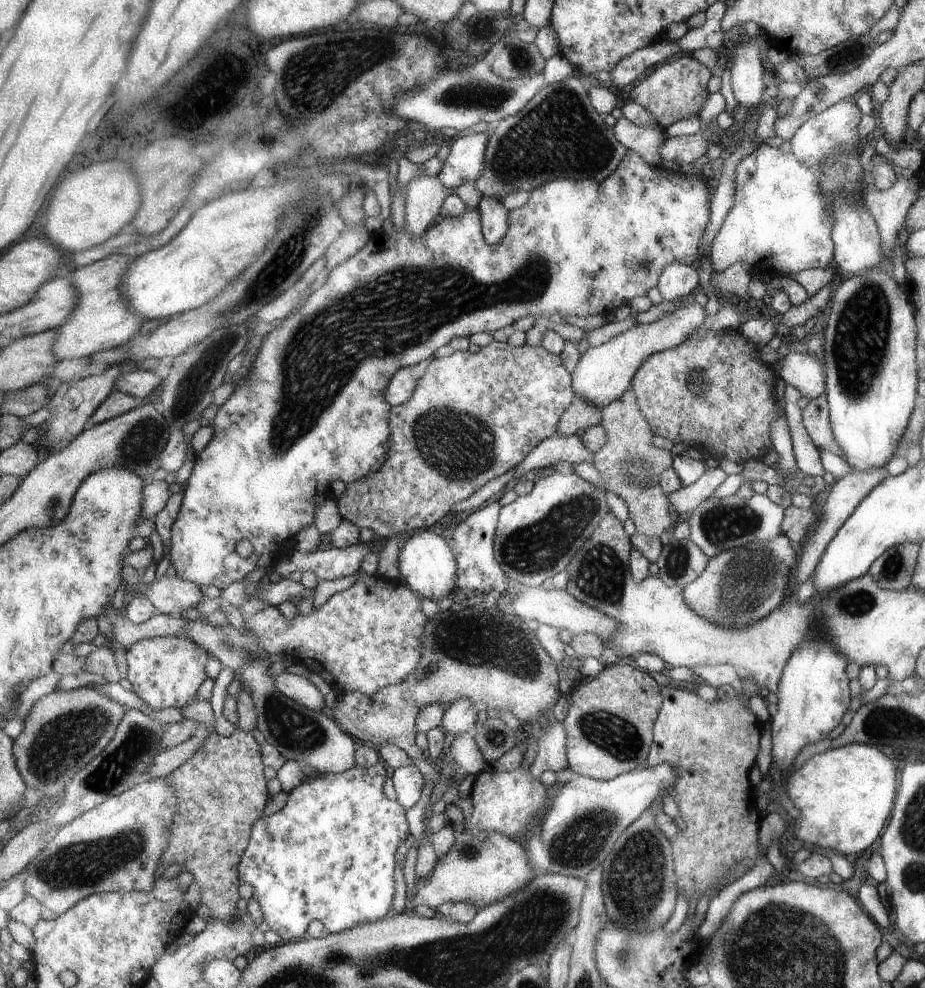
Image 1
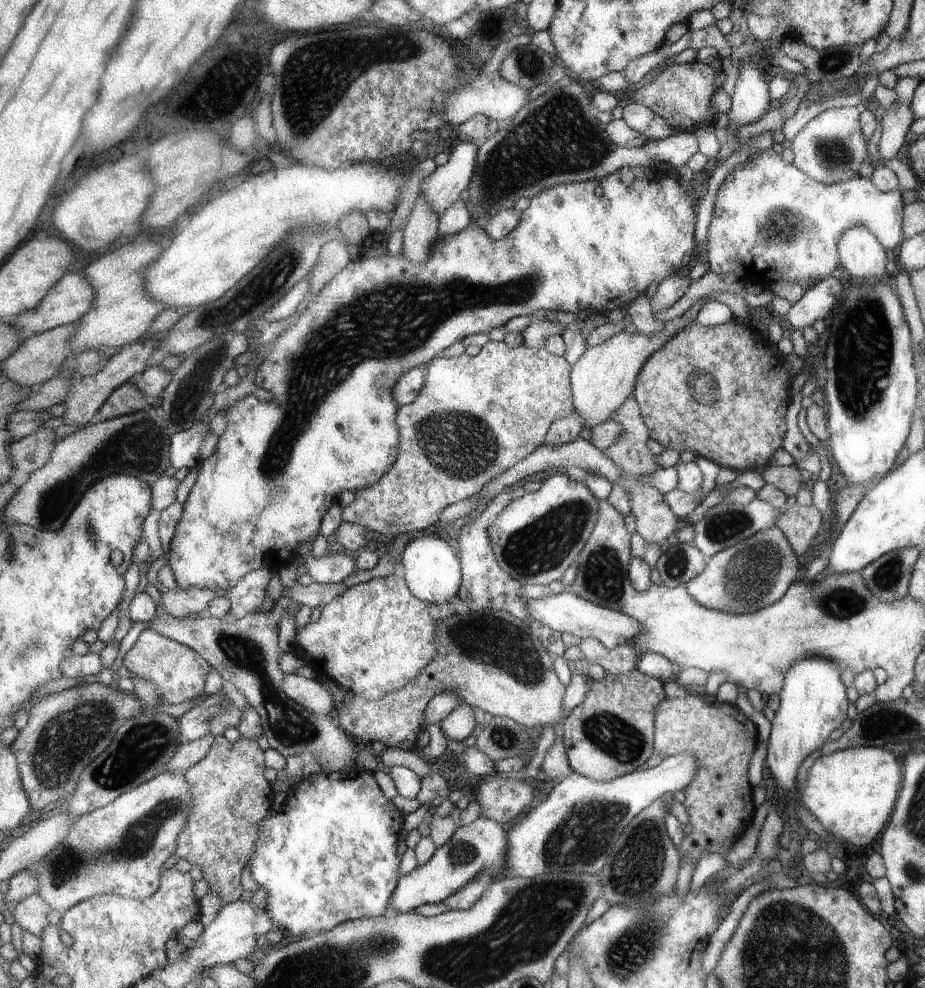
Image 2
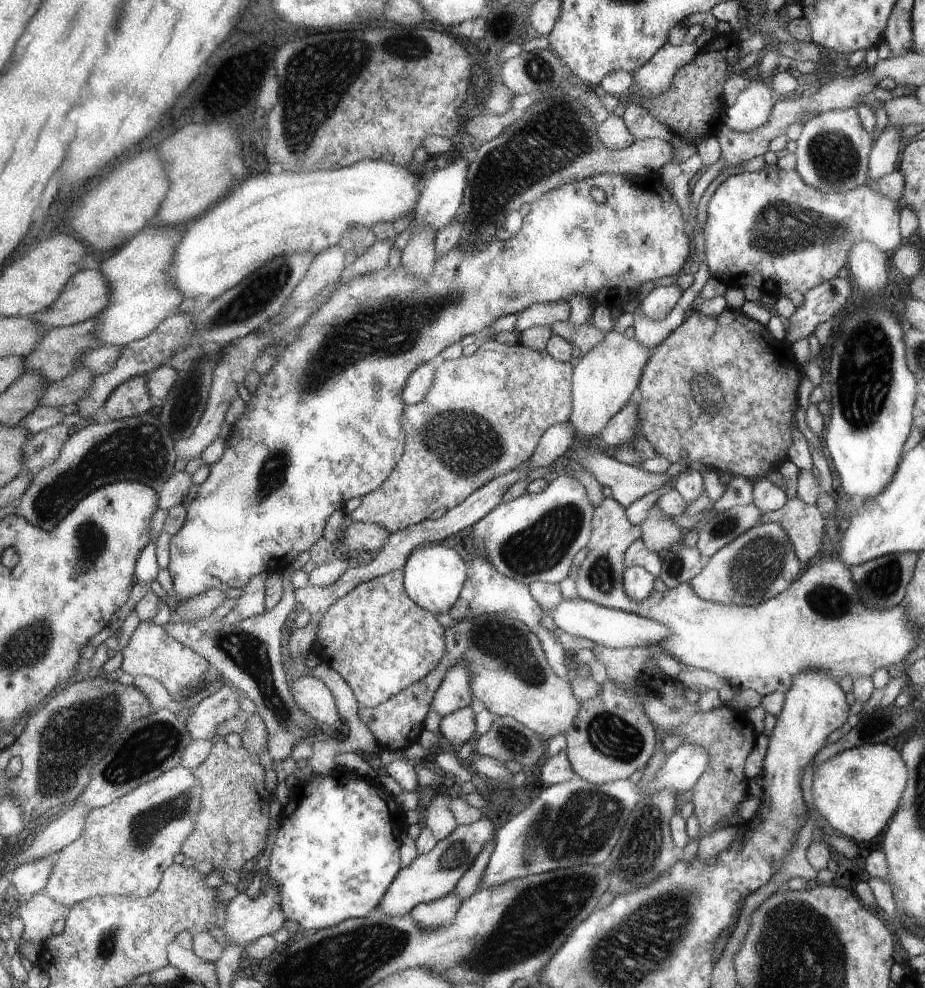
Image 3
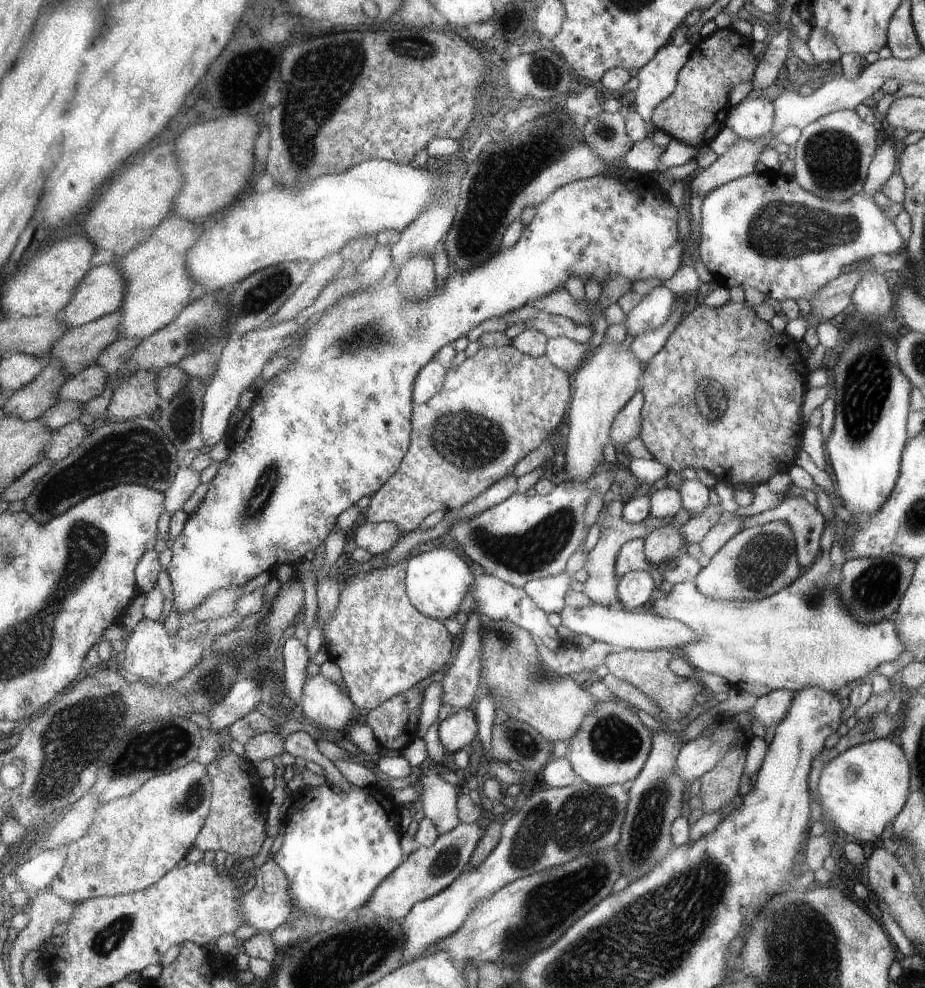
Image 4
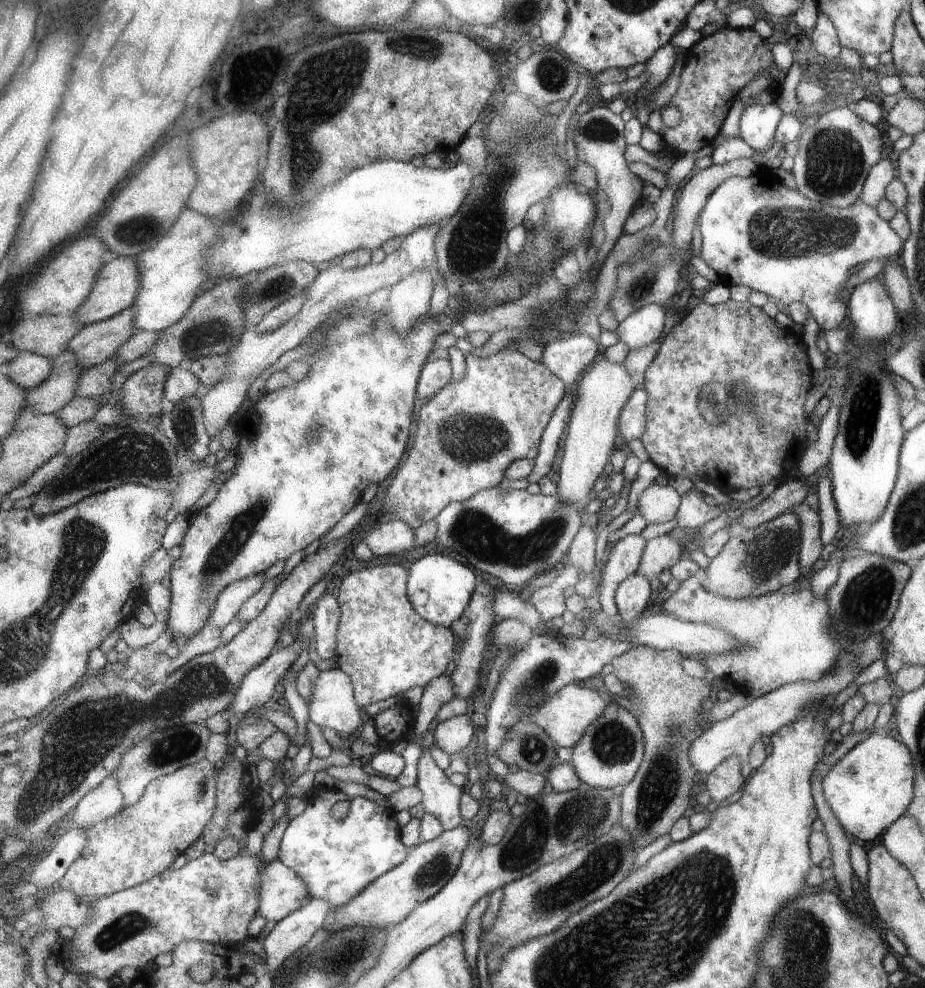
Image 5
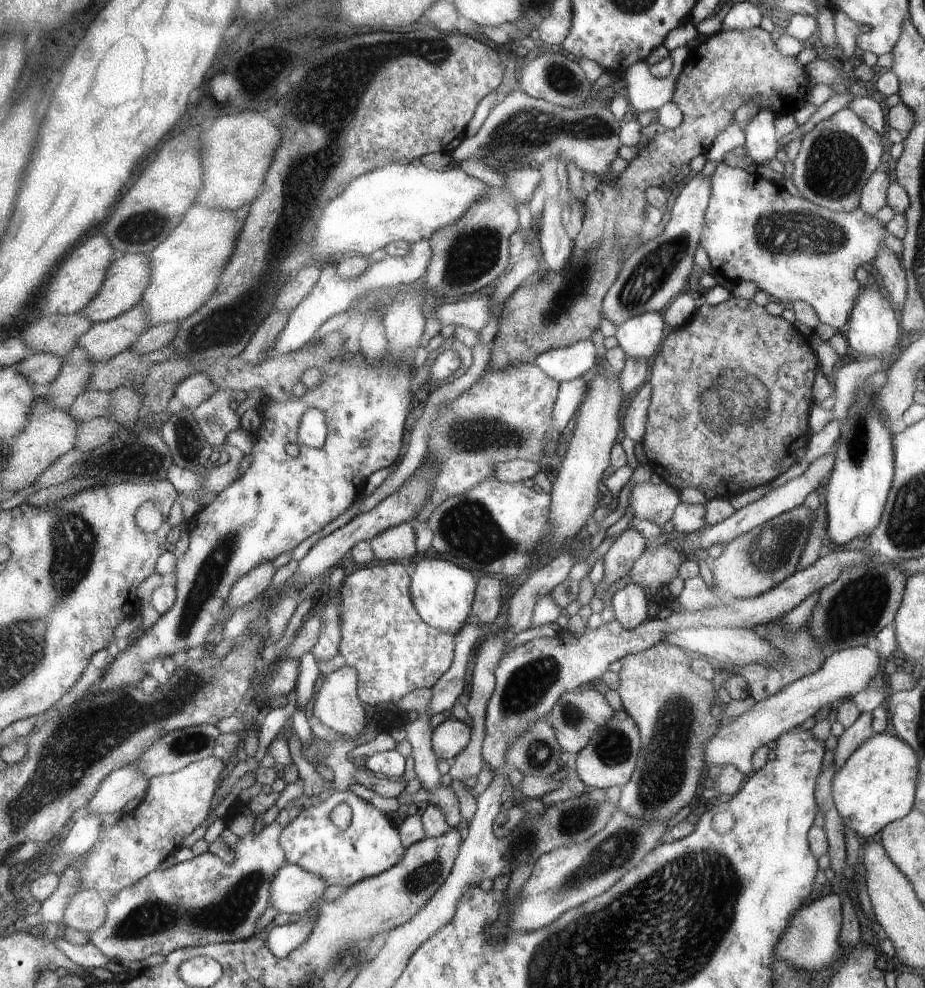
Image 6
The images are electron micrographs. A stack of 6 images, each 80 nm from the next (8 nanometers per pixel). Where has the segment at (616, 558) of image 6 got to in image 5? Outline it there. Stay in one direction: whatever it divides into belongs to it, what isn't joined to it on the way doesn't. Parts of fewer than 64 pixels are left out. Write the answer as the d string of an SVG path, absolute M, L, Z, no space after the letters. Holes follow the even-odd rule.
M628 534L620 538L606 554L597 597L600 608L609 618L617 614L615 589L624 578L636 572L645 546L646 539L641 534Z

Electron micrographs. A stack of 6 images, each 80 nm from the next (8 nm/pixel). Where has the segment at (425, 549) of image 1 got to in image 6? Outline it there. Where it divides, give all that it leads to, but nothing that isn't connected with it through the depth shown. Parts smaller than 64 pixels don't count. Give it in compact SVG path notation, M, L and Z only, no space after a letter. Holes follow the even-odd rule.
M423 558L412 571L411 592L421 618L433 628L456 636L471 613L479 578L474 580L471 571L445 562L443 558Z

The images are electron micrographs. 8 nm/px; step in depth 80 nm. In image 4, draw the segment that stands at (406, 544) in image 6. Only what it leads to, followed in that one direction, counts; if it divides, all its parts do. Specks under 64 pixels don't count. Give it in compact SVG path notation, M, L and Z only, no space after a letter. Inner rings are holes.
M367 522L355 531L354 542L357 547L369 549L373 554L379 554L382 556L384 553L387 553L389 549L392 549L398 543L398 540L402 537L402 534L405 533L407 532L402 532L400 526L397 526L394 522Z

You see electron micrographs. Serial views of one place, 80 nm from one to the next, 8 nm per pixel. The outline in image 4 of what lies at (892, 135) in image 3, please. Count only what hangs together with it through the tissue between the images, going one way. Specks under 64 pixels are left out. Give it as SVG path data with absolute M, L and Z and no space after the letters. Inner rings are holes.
M885 142L874 152L874 157L870 162L870 173L867 174L867 180L861 190L864 195L872 198L875 192L880 191L886 178L889 178L895 170L898 159L895 158L893 147L889 142Z

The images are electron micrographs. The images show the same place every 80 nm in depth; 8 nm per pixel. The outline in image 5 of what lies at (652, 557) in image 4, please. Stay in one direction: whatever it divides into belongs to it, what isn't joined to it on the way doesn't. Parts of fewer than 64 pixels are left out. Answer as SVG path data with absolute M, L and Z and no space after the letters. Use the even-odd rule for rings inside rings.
M669 533L646 539L636 572L656 585L658 574L679 562L681 546L677 541L679 540L671 537Z

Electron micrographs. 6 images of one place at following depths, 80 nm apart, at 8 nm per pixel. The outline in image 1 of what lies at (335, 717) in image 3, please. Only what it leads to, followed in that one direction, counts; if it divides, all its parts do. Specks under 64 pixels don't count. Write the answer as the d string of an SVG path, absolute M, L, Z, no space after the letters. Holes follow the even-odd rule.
M285 672L276 678L277 688L293 700L316 711L327 711L325 694L307 678Z

